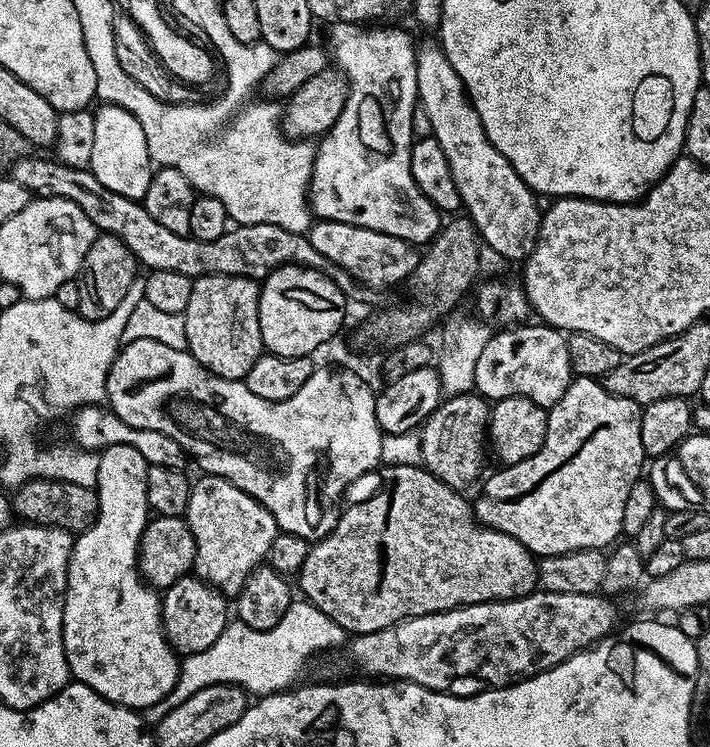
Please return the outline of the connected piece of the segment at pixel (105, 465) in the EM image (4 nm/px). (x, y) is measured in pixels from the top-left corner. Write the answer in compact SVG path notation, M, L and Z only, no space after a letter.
M125 444L105 448L99 457L94 491L100 512L96 515L96 521L73 539L72 553L68 559L62 622L64 653L71 679L75 683L90 686L99 696L123 708L155 709L162 698L174 690L181 657L164 637L164 623L160 613L161 593L145 583L138 563L140 539L150 519L147 502L149 464L138 450L134 450L134 446Z

